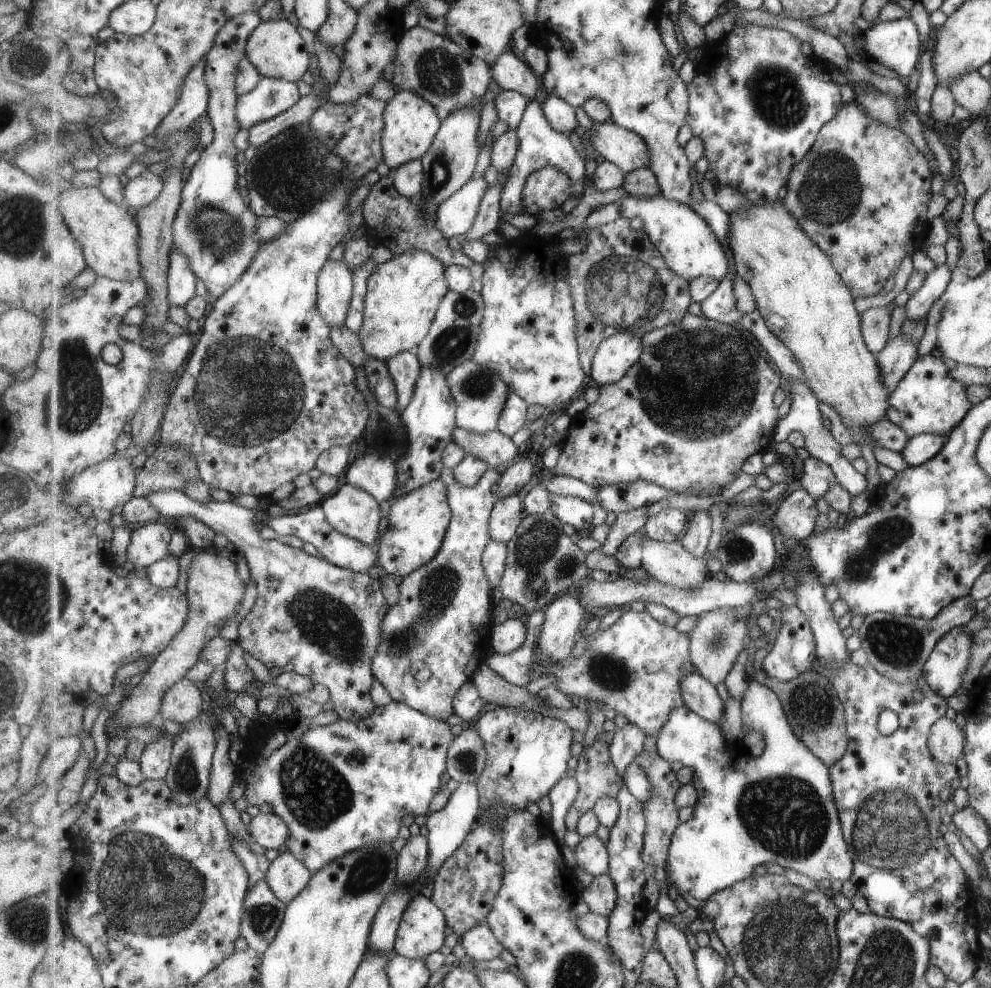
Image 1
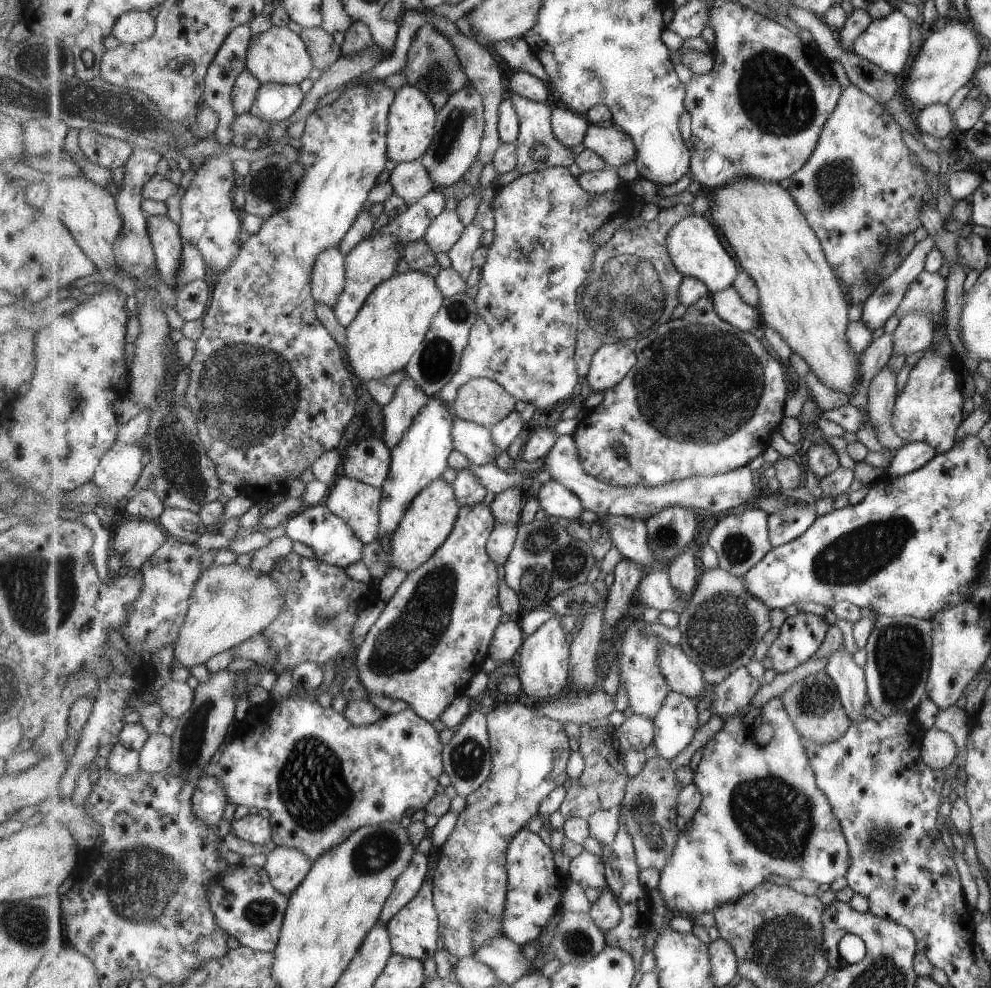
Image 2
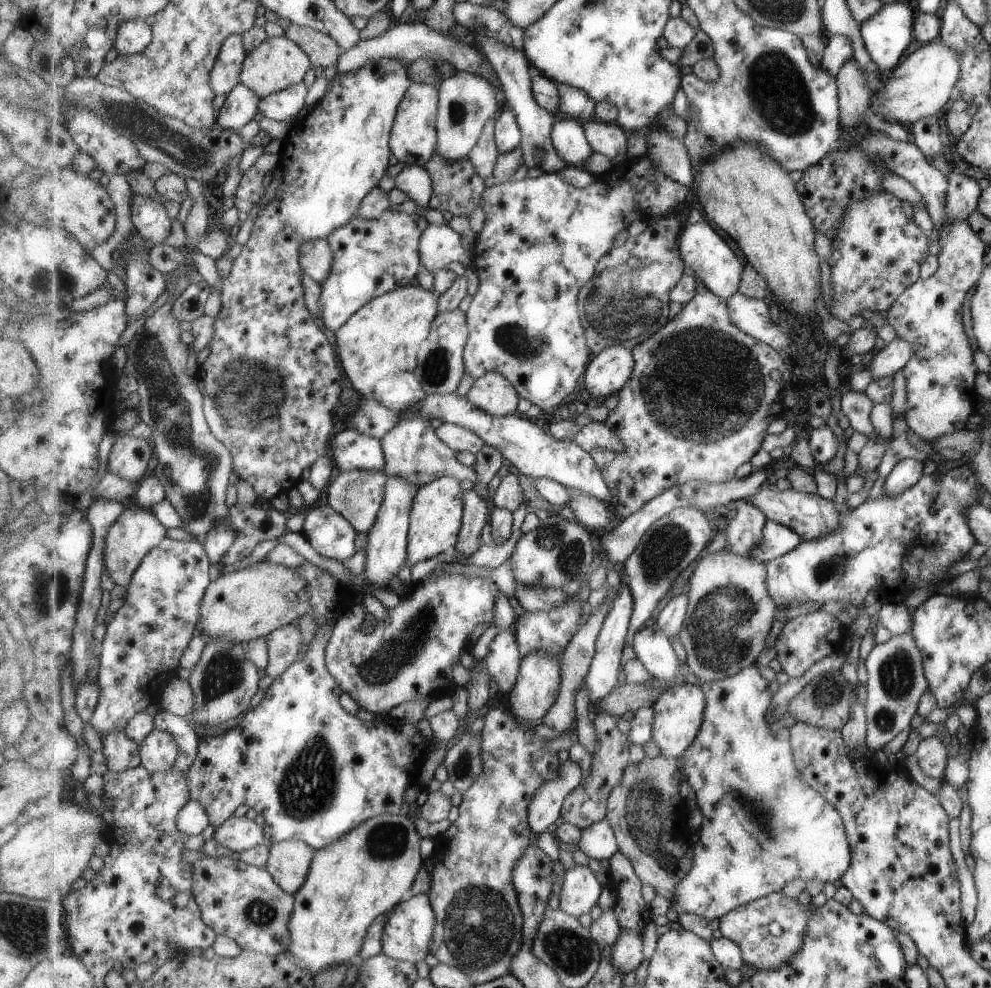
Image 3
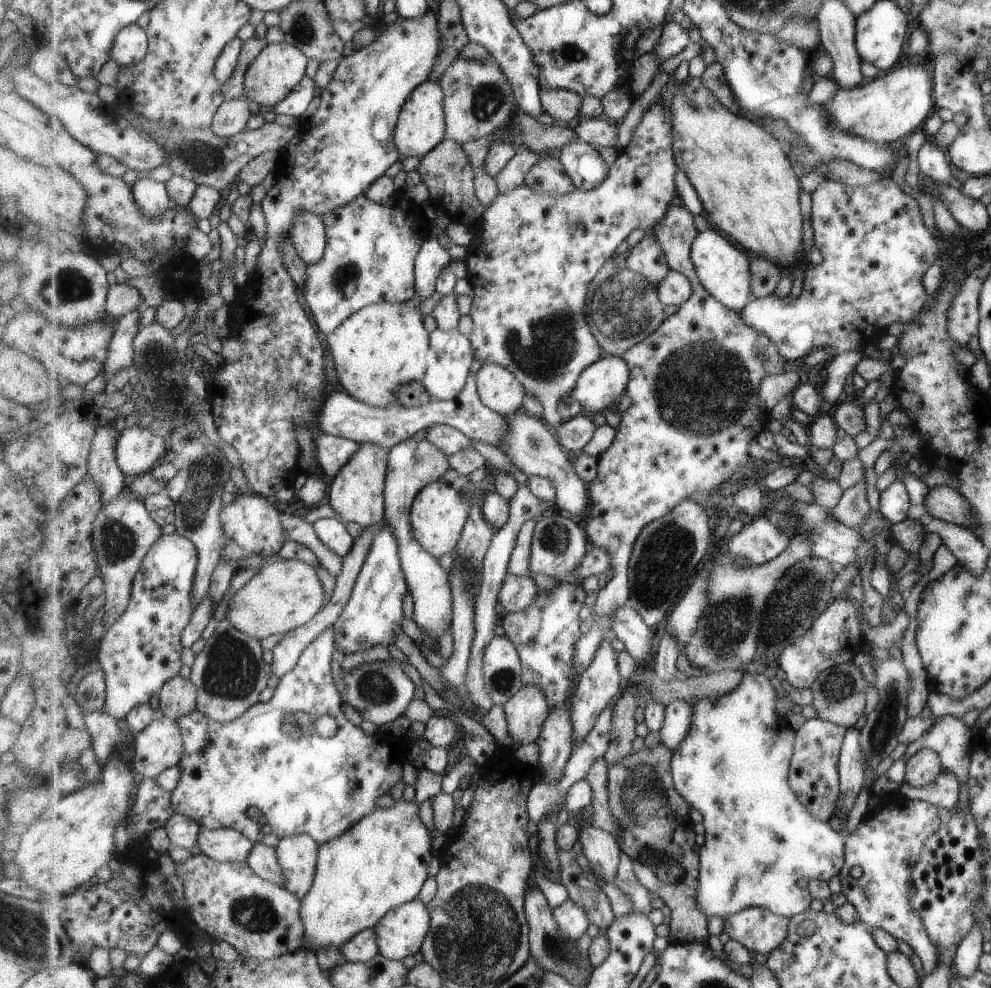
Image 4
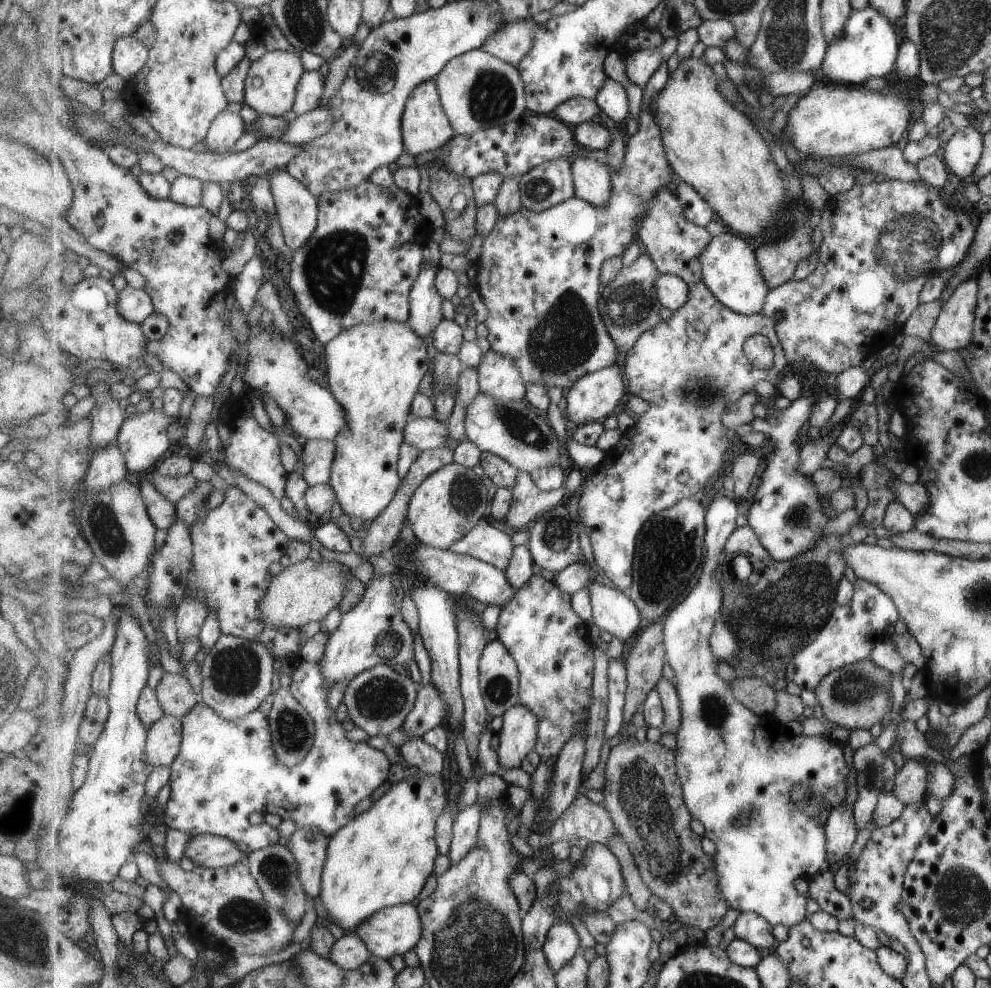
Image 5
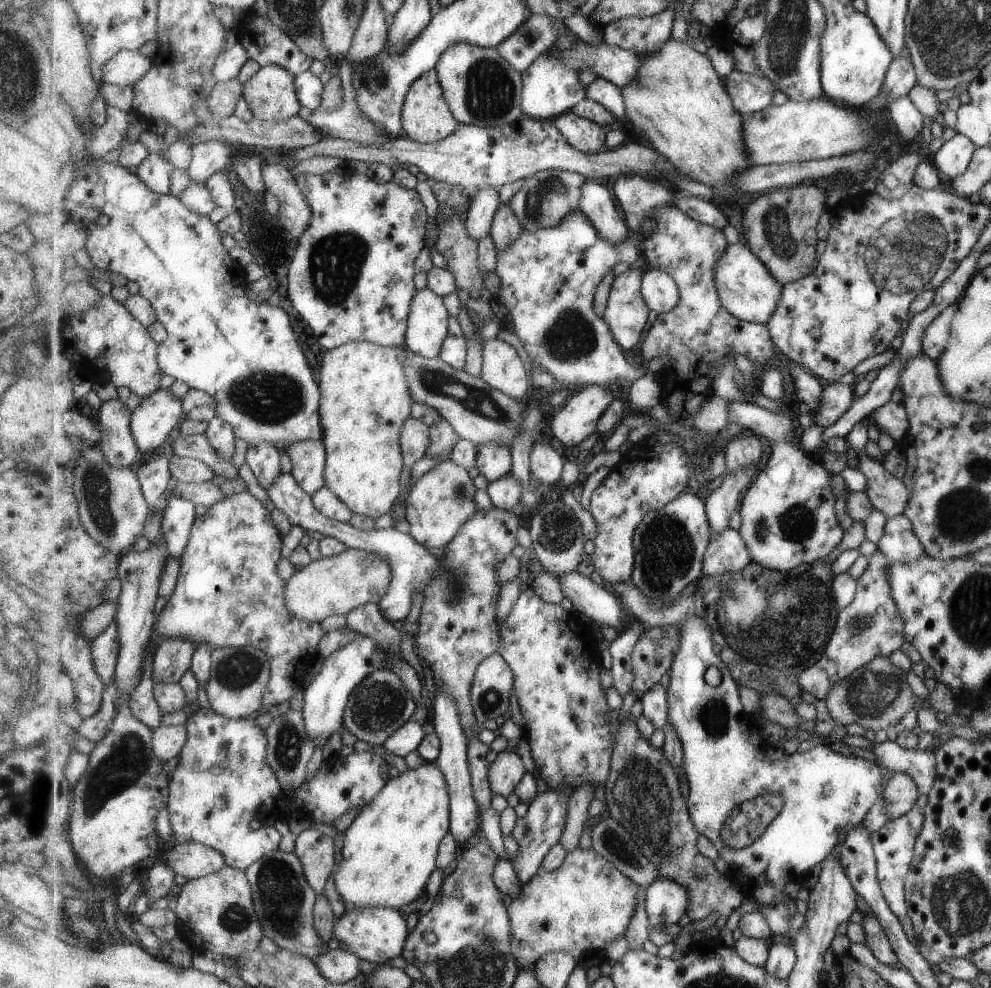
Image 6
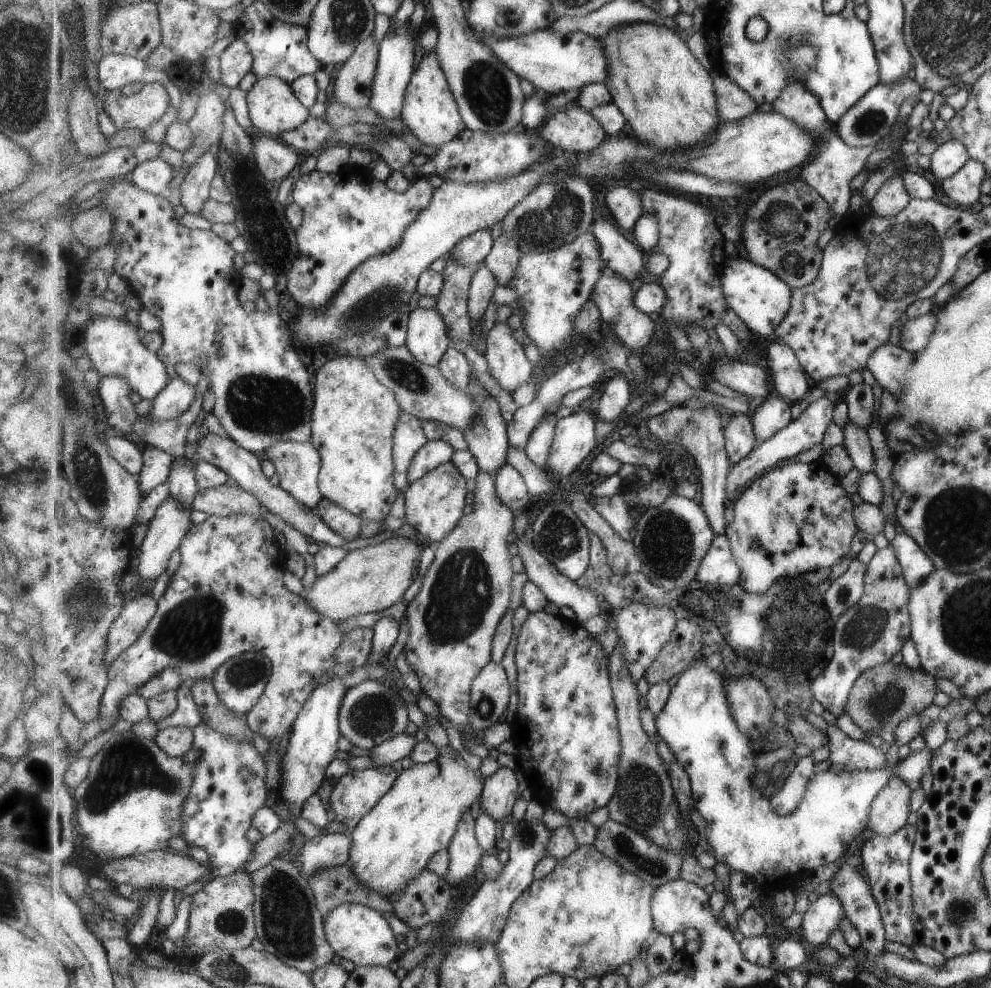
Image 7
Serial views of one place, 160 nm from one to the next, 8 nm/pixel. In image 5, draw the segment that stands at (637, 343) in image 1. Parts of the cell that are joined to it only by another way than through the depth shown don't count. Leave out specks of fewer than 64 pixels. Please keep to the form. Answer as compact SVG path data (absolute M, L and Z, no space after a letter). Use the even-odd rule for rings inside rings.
M617 364L591 374L586 374L572 386L571 390L565 393L567 406L564 411L564 420L569 427L581 426L588 422L603 421L607 416L616 413L616 407L621 398L628 392L626 377L623 373L623 366Z

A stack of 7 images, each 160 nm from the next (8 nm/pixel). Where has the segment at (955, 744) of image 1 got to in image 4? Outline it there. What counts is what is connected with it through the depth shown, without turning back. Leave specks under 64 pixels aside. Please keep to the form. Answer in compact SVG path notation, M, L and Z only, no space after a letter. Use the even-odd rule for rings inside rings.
M919 749L905 761L903 773L898 779L910 787L921 788L929 784L941 770L943 768L936 752Z

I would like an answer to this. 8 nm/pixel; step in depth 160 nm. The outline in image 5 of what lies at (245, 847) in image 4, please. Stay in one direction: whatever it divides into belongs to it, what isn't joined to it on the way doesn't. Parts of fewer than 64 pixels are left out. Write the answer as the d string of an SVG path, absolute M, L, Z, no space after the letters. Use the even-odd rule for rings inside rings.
M202 834L194 836L188 844L186 856L195 865L208 869L231 866L244 862L247 855L230 838Z

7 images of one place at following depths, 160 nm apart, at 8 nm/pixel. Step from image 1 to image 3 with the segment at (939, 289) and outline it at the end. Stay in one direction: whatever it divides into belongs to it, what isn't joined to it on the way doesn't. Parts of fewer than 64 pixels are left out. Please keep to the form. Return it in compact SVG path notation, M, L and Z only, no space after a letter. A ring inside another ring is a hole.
M895 337L887 346L885 345L883 349L877 351L868 359L870 362L868 371L872 381L877 381L886 375L892 376L894 372L904 367L911 355L911 346L907 342Z

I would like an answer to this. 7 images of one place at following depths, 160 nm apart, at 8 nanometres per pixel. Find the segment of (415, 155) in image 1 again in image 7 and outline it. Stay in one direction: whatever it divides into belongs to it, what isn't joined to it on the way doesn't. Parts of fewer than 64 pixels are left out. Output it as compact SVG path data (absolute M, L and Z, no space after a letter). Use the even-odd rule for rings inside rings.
M435 51L425 54L415 70L405 94L401 116L419 142L436 148L445 142L452 142L468 128Z

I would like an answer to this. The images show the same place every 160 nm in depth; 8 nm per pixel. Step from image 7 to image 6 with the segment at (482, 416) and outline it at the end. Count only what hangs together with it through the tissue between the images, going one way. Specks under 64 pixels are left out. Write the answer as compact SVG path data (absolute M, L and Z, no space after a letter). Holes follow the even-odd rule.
M499 443L478 445L477 467L489 483L511 473L513 465L512 447Z

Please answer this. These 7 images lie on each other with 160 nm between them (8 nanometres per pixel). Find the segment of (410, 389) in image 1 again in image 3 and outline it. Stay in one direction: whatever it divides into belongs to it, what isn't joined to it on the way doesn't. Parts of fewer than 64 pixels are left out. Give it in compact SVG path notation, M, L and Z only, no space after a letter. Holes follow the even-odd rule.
M414 407L402 411L402 421L387 433L382 441L386 456L385 472L389 477L403 477L413 483L415 488L433 482L439 477L452 476L459 480L470 480L475 485L478 474L475 467L462 465L454 451L442 441L433 430L430 419L423 417Z

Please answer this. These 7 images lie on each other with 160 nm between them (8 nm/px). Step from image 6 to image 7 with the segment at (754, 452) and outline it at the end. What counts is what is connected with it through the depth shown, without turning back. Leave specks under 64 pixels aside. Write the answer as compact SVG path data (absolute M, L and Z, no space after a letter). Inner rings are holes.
M739 414L731 418L725 427L725 448L730 462L735 465L744 460L759 445L755 428L747 414Z

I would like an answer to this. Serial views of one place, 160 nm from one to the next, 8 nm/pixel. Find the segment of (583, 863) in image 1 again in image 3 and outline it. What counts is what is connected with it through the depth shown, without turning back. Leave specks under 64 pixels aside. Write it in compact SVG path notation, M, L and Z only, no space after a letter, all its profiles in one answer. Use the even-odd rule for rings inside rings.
M577 865L566 870L559 894L560 908L580 920L583 915L588 915L595 908L603 887L593 874L593 870L587 866Z

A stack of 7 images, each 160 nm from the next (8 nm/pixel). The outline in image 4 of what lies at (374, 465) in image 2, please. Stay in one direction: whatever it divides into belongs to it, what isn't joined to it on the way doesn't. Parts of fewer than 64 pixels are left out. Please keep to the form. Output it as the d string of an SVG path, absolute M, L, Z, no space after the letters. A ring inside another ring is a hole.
M327 433L321 434L314 441L314 444L318 451L316 457L318 466L332 478L335 478L340 473L340 470L348 463L348 460L351 460L353 454L362 445L357 441Z

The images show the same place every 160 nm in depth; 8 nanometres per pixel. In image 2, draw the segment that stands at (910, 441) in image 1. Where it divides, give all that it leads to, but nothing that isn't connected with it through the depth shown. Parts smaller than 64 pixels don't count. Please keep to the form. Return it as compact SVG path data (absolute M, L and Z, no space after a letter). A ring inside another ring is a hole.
M911 441L898 448L885 469L885 476L898 477L917 470L935 456L935 449L921 441Z

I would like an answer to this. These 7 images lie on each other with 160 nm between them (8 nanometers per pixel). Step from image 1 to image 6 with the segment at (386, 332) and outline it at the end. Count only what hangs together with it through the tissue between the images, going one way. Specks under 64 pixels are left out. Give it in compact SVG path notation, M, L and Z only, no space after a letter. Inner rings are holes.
M353 341L336 349L328 351L324 355L320 368L320 387L322 392L322 399L320 402L321 424L324 430L324 435L321 440L326 446L328 454L326 460L325 478L327 486L334 490L334 493L345 503L347 506L357 514L363 514L363 516L369 516L369 518L376 519L383 514L387 514L393 510L395 501L399 498L399 492L401 492L401 484L399 484L399 478L401 478L401 472L403 472L404 466L404 454L402 453L401 435L402 428L408 418L412 416L413 403L412 394L404 373L404 364L402 363L411 353L407 350L407 347L384 347L375 343L367 341Z

